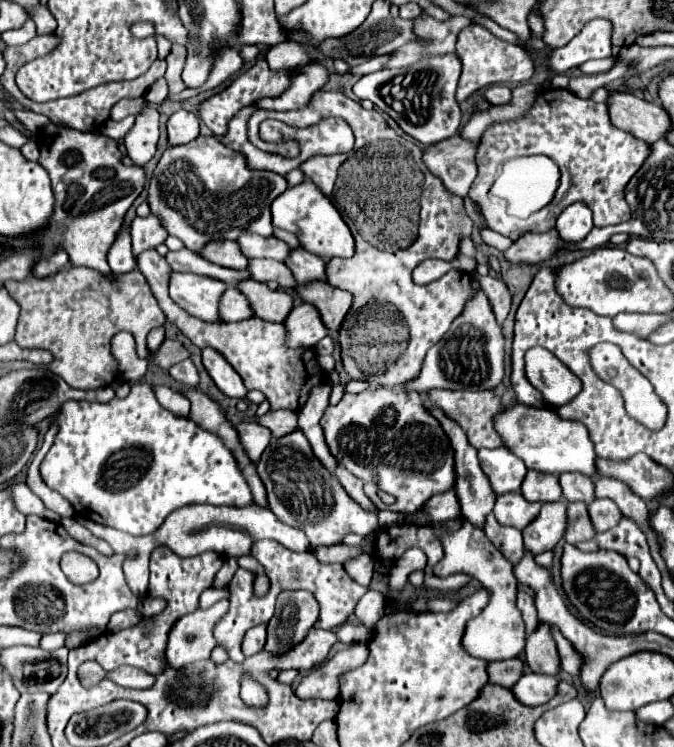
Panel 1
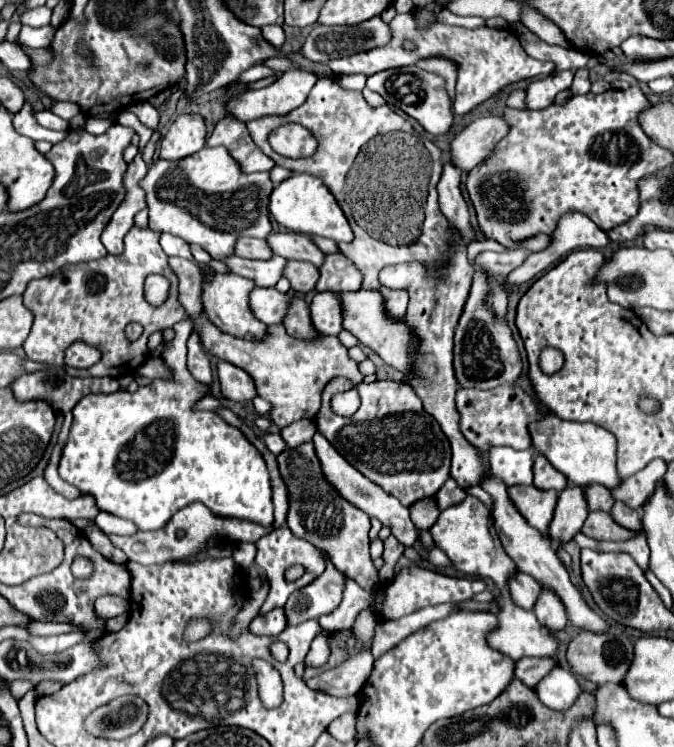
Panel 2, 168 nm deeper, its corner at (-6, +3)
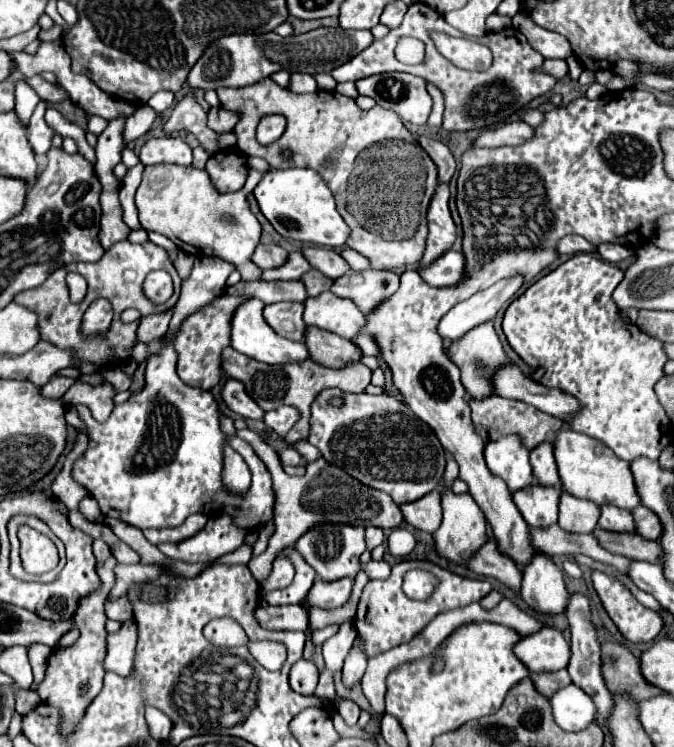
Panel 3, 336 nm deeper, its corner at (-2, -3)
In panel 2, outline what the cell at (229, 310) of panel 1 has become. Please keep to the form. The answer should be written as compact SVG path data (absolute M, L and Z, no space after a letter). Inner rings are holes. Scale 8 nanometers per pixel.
M255 287L249 293L249 307L255 319L259 319L265 325L273 325L283 321L289 307L289 299L291 299L289 293L279 293L273 287L269 289Z

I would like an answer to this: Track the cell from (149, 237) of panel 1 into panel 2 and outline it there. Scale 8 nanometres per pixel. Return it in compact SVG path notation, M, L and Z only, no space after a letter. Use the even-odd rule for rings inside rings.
M133 225L131 231L125 237L125 251L123 255L107 255L99 261L83 263L83 265L67 265L67 269L61 269L59 273L43 279L33 279L25 293L23 301L27 309L33 311L35 321L29 337L23 343L23 351L27 359L45 363L45 365L57 365L63 367L65 349L73 345L75 341L83 341L101 353L101 363L93 365L89 369L73 369L65 367L65 371L71 377L121 377L121 375L133 375L143 361L147 361L149 349L147 339L155 331L171 329L175 323L179 323L185 313L183 307L177 301L177 281L167 265L167 255L163 253L159 245L161 233L149 229L149 227L137 227ZM149 275L161 275L167 277L171 283L169 297L163 305L153 307L145 299L145 279ZM129 323L141 323L143 335L139 341L129 341L125 337L125 327Z

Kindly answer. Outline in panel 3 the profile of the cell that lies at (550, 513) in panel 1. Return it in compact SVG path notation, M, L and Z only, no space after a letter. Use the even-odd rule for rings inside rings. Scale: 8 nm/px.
M563 491L559 501L559 527L571 533L593 533L599 515L601 509L595 503L587 499L577 499Z

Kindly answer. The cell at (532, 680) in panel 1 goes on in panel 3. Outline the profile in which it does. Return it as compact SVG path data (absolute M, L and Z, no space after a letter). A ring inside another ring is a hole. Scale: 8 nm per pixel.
M575 685L557 691L551 699L551 707L557 725L565 731L583 731L595 723L595 703L583 689Z

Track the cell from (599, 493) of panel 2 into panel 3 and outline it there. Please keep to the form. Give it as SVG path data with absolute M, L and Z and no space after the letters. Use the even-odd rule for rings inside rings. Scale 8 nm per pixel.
M603 505L601 507L601 519L599 527L605 531L623 531L623 533L635 533L635 519L631 511L623 511L615 505Z

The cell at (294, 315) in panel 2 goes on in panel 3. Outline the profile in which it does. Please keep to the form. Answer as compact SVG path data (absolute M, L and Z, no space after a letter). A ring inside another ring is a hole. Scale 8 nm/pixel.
M307 327L305 345L311 351L311 359L323 367L341 369L361 359L361 349L353 341L331 335L329 331L319 331L317 327Z

